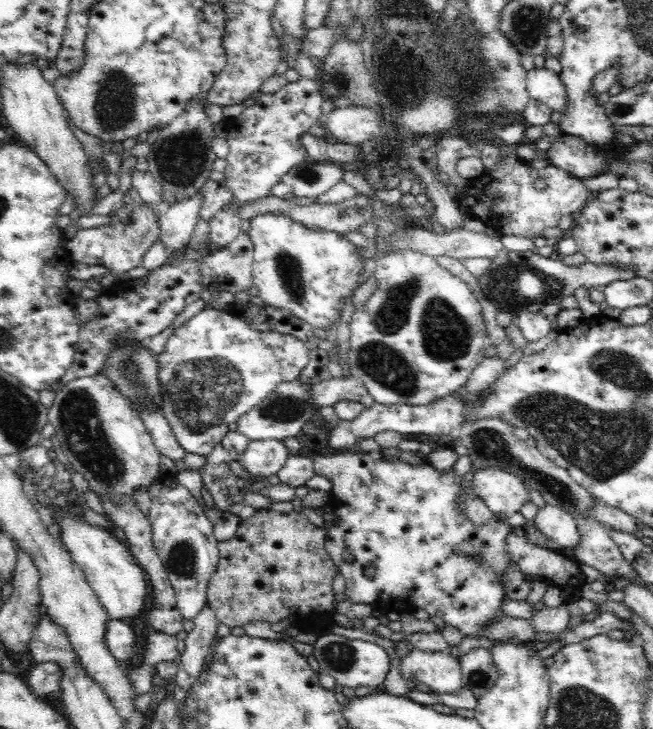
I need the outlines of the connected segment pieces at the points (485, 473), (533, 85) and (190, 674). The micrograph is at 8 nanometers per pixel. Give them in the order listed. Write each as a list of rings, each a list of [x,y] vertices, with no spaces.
[[[486,467],[477,470],[469,490],[480,497],[494,514],[509,516],[530,502],[526,483],[504,469]]]
[[[545,67],[534,68],[527,71],[526,82],[530,98],[547,104],[552,111],[564,110],[567,94],[558,73]]]
[[[210,605],[202,606],[200,613],[192,620],[194,629],[188,632],[188,637],[180,643],[179,668],[176,676],[176,686],[188,691],[200,676],[205,666],[206,656],[211,653],[212,640],[220,628],[216,613]]]

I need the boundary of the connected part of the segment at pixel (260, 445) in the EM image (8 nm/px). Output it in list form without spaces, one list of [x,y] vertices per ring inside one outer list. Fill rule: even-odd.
[[[251,440],[244,452],[238,455],[234,466],[245,476],[275,480],[290,454],[281,440]]]

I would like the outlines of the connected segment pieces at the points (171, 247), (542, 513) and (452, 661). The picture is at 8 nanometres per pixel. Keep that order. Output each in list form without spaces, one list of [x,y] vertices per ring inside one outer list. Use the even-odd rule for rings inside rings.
[[[198,192],[192,198],[186,198],[182,202],[176,202],[174,206],[164,208],[159,219],[158,241],[163,243],[170,254],[192,240],[203,202],[204,193]]]
[[[546,504],[536,510],[532,521],[546,537],[558,544],[558,548],[574,548],[580,544],[580,531],[576,521],[561,508]]]
[[[414,647],[400,660],[400,673],[404,679],[414,679],[420,687],[437,694],[456,694],[464,688],[459,660],[446,652],[423,652]]]

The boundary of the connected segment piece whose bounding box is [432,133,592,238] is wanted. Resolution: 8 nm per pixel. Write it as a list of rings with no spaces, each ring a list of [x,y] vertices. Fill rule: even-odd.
[[[438,135],[433,139],[435,152],[433,166],[436,171],[444,172],[450,177],[449,189],[458,208],[465,214],[473,215],[486,226],[493,228],[500,235],[515,234],[523,237],[542,236],[545,228],[558,226],[562,216],[578,215],[591,198],[589,191],[580,179],[572,174],[549,165],[534,169],[518,156],[513,156],[513,148],[505,143],[501,147],[488,140],[478,140],[476,146],[470,146],[467,140],[455,138],[454,135]],[[462,158],[478,158],[485,167],[479,178],[464,179],[460,177],[456,166]],[[537,178],[546,179],[546,189],[538,190],[534,183]]]

